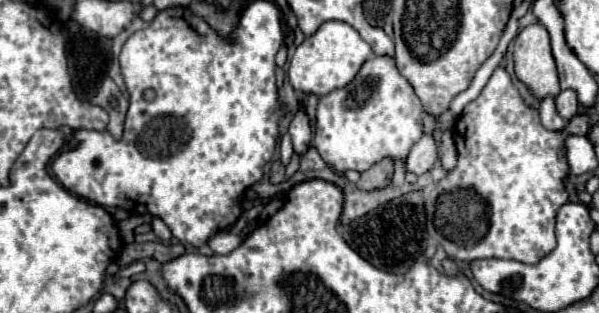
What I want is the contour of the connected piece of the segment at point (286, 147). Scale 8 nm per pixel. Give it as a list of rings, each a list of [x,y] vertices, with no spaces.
[[[285,134],[285,136],[281,138],[281,164],[283,164],[283,166],[287,166],[287,164],[289,164],[289,160],[291,160],[291,156],[293,156],[291,136],[289,136],[289,134]]]

